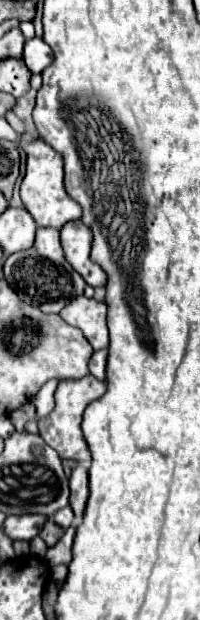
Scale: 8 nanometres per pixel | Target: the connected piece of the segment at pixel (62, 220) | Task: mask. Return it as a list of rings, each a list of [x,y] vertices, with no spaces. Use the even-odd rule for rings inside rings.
[[[36,140],[30,144],[22,142],[22,148],[28,154],[28,166],[26,166],[26,176],[22,180],[22,186],[20,186],[20,198],[24,202],[24,208],[36,220],[36,224],[60,230],[66,222],[78,220],[82,216],[82,208],[78,206],[78,202],[66,196],[62,156],[54,148],[50,148],[44,140]]]

